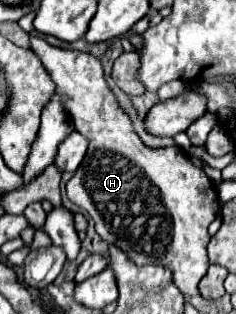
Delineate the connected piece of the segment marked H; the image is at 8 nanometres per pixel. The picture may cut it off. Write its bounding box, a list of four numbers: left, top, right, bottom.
[30,34,218,296]

